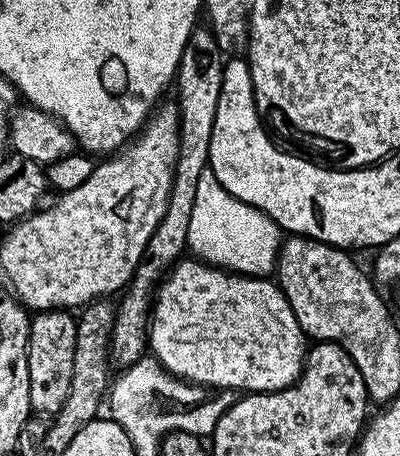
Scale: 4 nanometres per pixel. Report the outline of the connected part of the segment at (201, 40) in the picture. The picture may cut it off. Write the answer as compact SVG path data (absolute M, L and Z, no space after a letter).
M198 26L189 35L187 46L179 58L175 89L175 103L179 114L179 158L175 162L175 174L171 182L171 194L167 198L167 210L147 242L147 250L116 305L115 326L111 330L109 354L118 369L130 368L147 352L147 337L155 289L169 269L187 252L187 230L191 230L191 210L195 207L195 194L199 187L199 174L209 168L211 134L215 130L215 110L219 107L219 90L223 87L223 53L215 42L208 26Z

